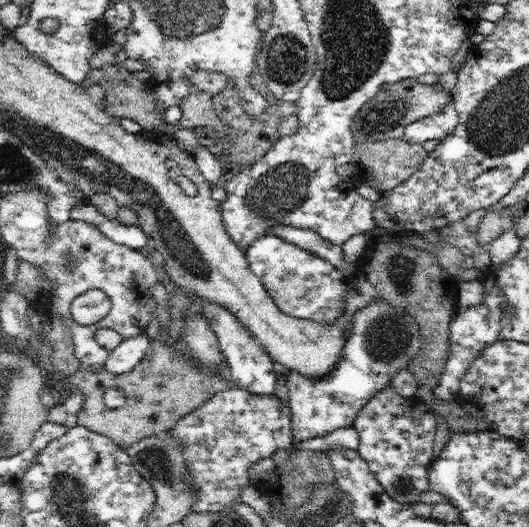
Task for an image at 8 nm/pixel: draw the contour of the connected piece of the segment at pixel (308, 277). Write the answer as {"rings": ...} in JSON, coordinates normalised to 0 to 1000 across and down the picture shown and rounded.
{"rings":[[[514,442],[484,454],[463,478],[476,518],[491,529],[520,577],[554,603],[633,613],[650,594],[654,522],[601,484],[590,482]]]}

